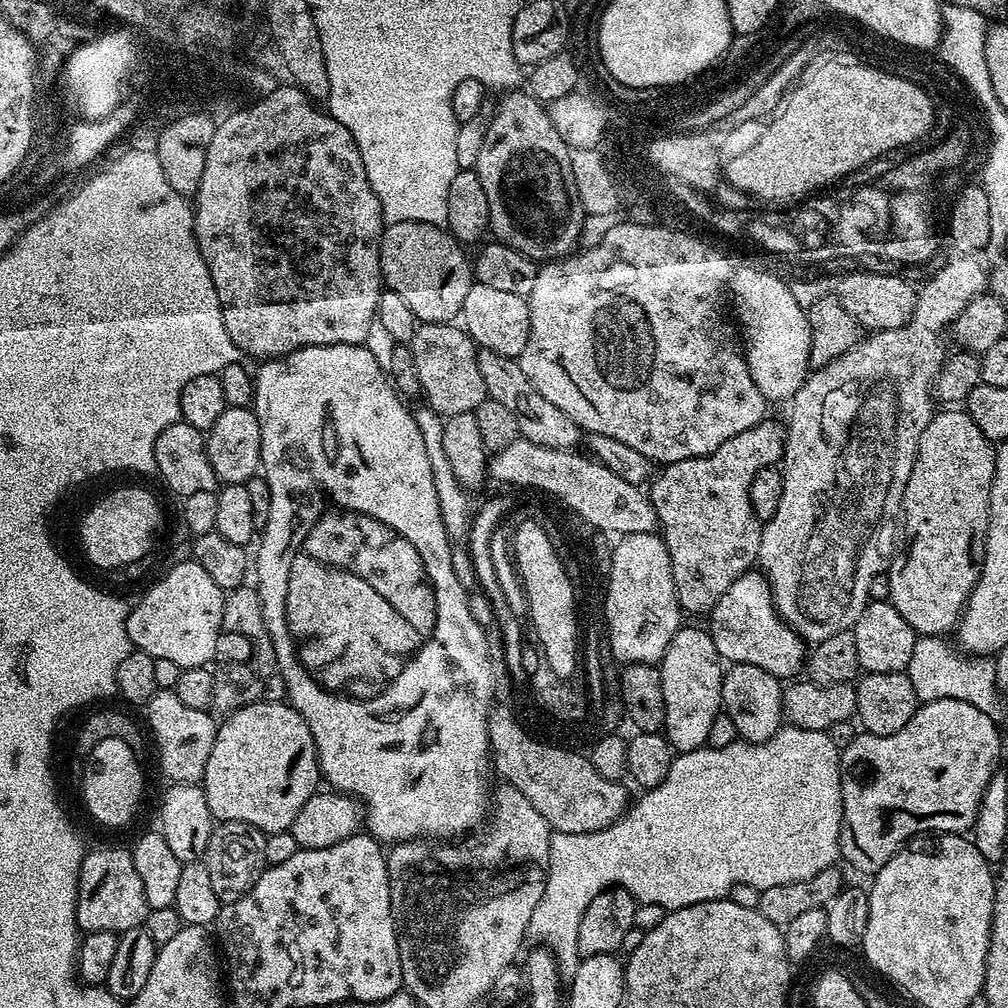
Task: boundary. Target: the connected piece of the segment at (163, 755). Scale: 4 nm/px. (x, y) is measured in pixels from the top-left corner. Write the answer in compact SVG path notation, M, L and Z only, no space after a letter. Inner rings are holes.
M158 690L146 703L148 724L156 739L156 752L160 755L160 768L177 784L194 784L204 779L206 762L210 762L210 750L214 750L217 721L212 721L211 711L193 710L178 698L175 690Z

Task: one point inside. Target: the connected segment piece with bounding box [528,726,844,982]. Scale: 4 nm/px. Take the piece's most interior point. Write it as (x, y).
(768, 814)

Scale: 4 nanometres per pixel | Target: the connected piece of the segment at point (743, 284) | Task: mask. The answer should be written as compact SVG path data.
M737 267L734 272L734 292L735 288L741 300L740 316L752 323L745 326L744 332L748 335L746 359L750 374L754 378L754 386L758 386L758 390L762 390L765 401L791 401L795 392L803 386L810 371L808 363L810 358L810 322L807 311L794 300L794 294L791 293L792 285L788 280L779 280L774 273L763 272L760 268Z

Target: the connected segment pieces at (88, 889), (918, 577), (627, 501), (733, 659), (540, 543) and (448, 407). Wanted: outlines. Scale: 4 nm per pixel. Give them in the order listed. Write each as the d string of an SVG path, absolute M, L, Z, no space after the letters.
M96 848L85 851L80 867L80 880L76 883L76 926L81 933L94 930L110 930L117 934L139 928L148 917L150 909L146 902L146 890L142 890L142 877L134 866L131 851L125 848Z
M940 411L922 430L914 470L910 470L910 482L906 482L902 528L908 531L908 553L897 555L886 573L894 610L919 635L943 637L953 631L967 608L984 564L996 448L974 426L967 411Z
M518 439L489 459L489 475L506 484L530 489L533 484L558 492L588 520L610 528L617 536L650 533L659 529L657 511L651 497L637 484L623 481L593 457L582 456L575 449L546 447Z
M749 570L735 580L718 598L710 613L712 641L721 661L732 664L762 666L766 674L781 678L795 677L795 672L805 667L806 644L789 624L776 614L776 604L772 600L772 587L767 576L756 570Z
M532 524L524 525L520 529L519 537L514 540L515 554L519 557L520 566L523 568L519 579L523 583L524 596L528 600L527 619L532 619L532 628L536 631L536 640L540 643L542 659L550 664L555 674L572 672L572 655L575 652L575 628L572 621L571 588L564 579L559 564L548 545L548 540L540 529Z
M452 322L421 323L410 347L414 354L414 366L418 366L418 382L423 399L428 399L425 400L427 407L432 408L437 415L447 418L463 412L475 412L477 406L486 399L482 370L478 370L476 357L478 346L463 327Z

